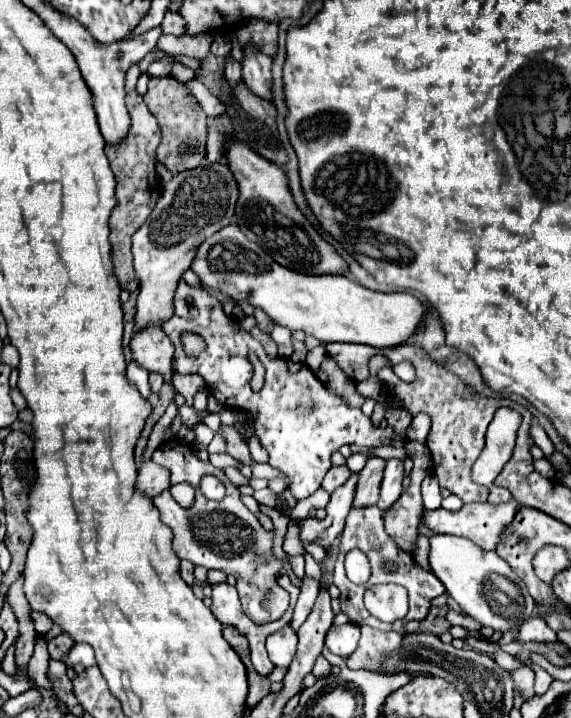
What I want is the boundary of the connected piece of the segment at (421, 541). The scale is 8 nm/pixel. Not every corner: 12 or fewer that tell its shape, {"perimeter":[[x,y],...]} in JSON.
{"perimeter":[[419,535],[415,559],[423,569],[429,565],[429,537]]}

